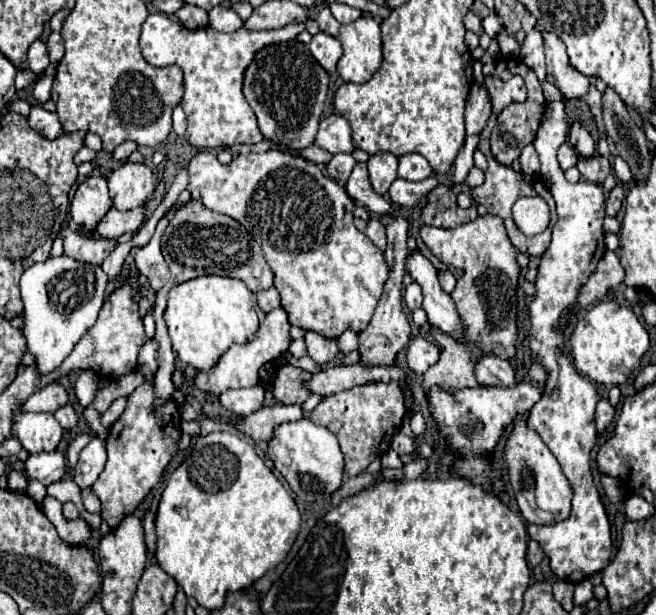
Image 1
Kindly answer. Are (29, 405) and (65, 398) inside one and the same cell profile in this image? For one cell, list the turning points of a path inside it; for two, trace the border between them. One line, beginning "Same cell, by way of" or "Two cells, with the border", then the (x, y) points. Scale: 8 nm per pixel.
Same cell, by way of (48, 394)

